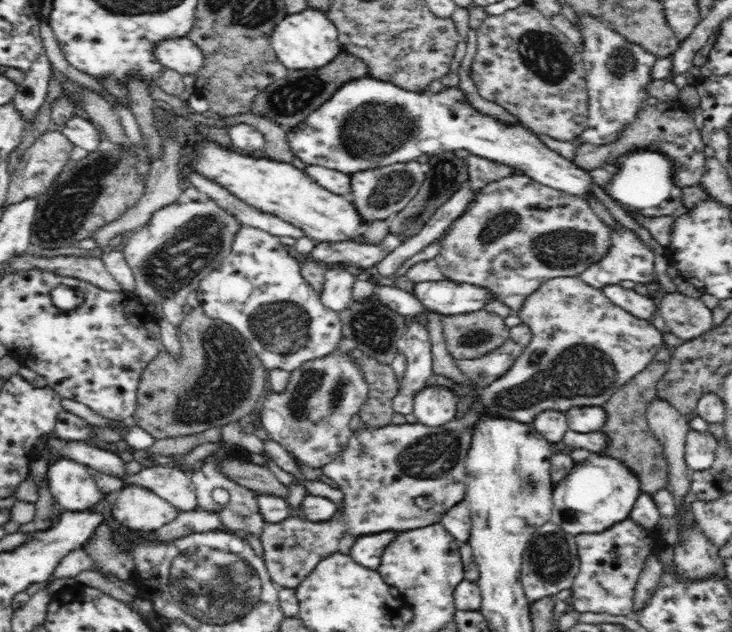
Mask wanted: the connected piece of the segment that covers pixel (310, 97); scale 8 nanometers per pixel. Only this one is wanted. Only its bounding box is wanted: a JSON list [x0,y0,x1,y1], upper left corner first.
[250,52,368,128]

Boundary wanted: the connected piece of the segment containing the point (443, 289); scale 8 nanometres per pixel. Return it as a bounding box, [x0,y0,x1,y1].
[413,279,496,316]

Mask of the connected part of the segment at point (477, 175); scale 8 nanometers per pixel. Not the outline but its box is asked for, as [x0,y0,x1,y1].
[464,155,514,193]

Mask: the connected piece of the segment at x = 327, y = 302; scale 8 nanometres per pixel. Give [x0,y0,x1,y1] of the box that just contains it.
[319,264,358,312]

